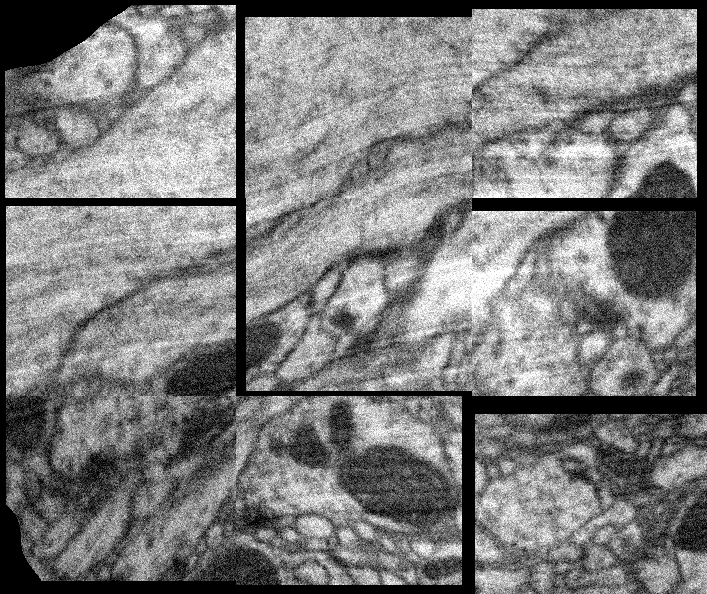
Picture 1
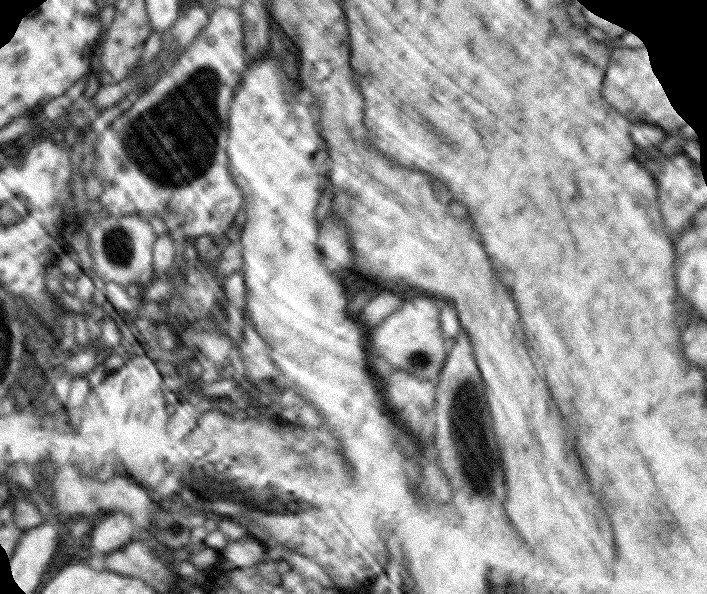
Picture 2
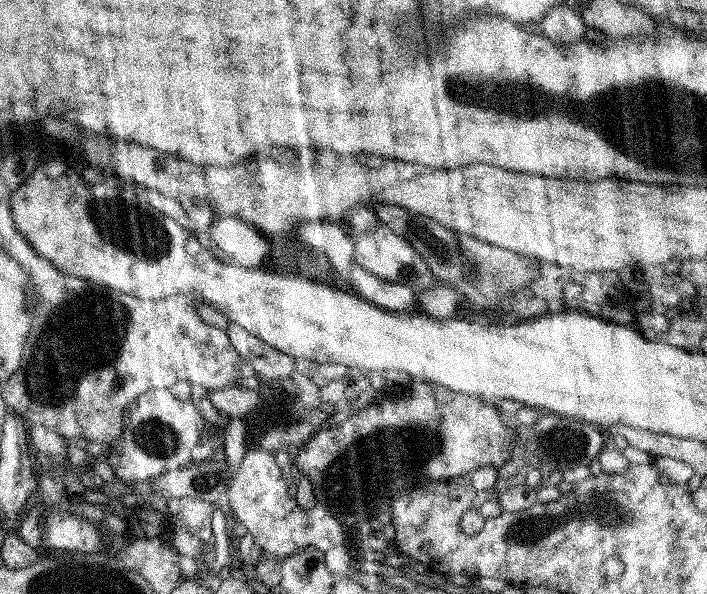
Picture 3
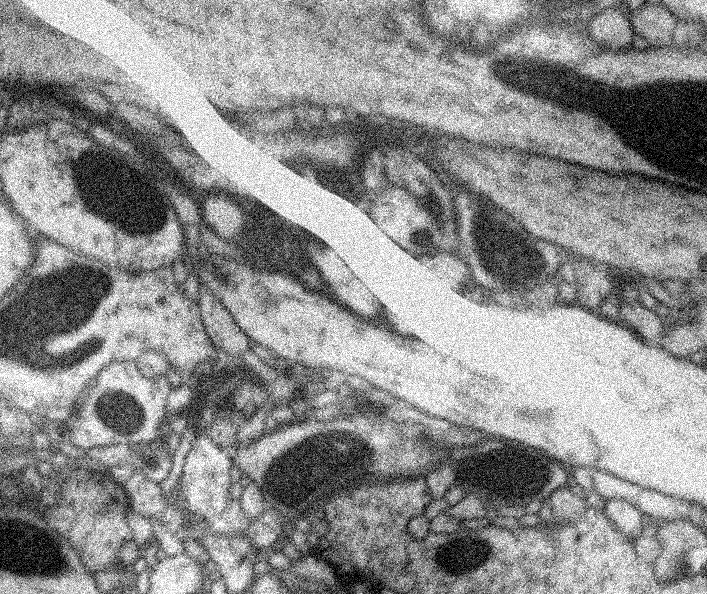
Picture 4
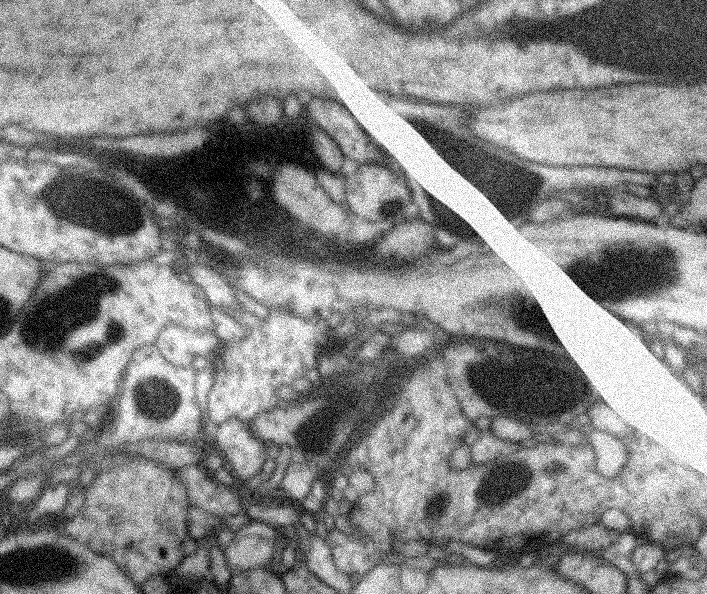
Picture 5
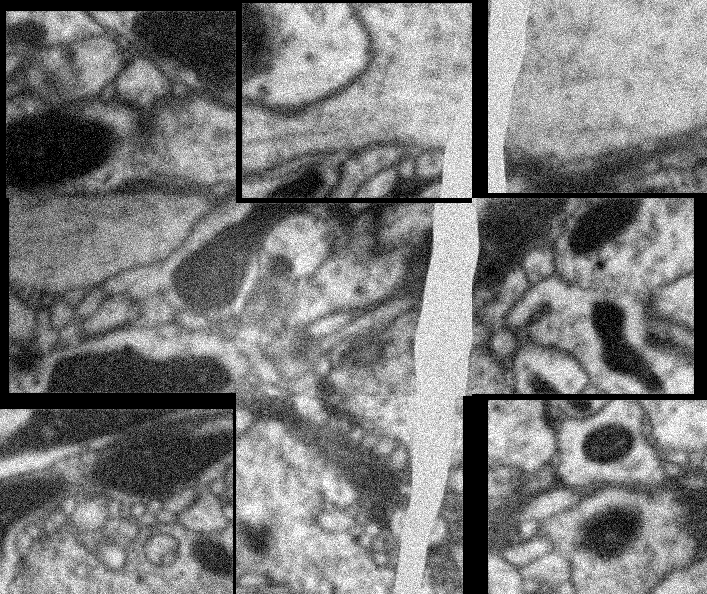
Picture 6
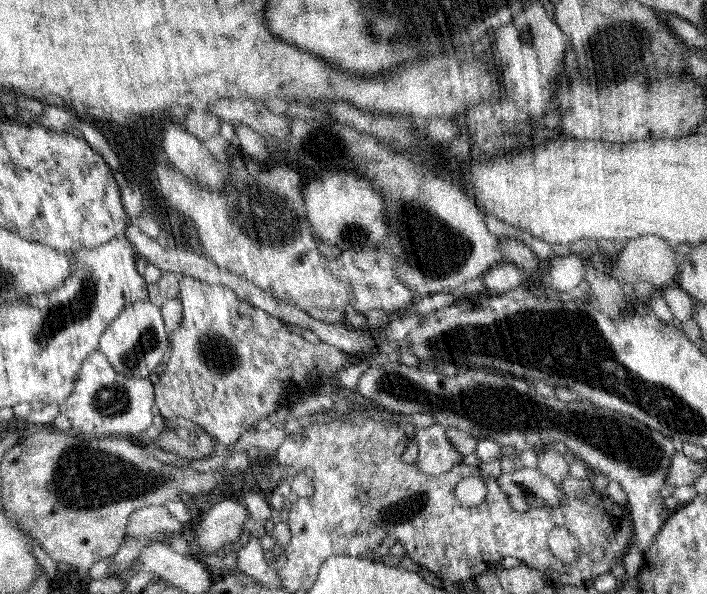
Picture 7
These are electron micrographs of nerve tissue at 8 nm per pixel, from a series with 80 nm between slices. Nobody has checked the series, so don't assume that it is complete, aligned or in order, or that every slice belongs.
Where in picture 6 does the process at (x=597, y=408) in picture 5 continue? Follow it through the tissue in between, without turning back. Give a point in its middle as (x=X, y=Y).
(x=91, y=514)

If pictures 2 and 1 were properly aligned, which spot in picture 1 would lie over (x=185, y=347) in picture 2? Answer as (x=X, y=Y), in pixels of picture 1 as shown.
(x=519, y=418)

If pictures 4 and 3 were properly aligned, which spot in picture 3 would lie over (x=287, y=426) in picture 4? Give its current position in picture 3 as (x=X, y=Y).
(x=329, y=429)

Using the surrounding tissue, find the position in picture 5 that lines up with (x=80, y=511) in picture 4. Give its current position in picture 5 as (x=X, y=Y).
(x=118, y=516)

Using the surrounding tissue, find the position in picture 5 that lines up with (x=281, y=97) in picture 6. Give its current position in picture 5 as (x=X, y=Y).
(x=419, y=33)

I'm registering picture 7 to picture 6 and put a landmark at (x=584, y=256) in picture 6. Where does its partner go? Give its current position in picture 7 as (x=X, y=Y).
(x=105, y=213)

